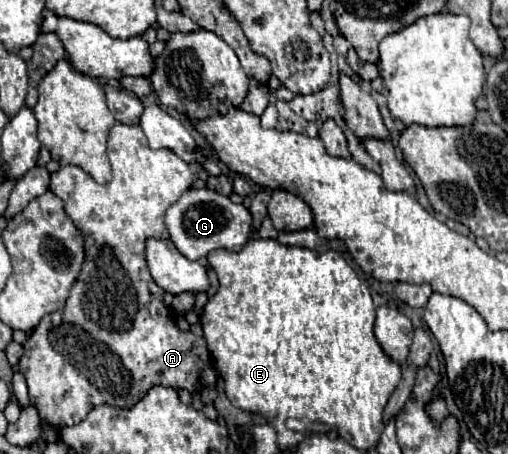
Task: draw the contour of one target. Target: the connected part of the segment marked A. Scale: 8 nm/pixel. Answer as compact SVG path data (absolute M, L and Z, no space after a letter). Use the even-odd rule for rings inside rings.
M116 121L116 125L110 129L110 135L108 135L108 157L110 157L110 163L112 163L112 181L108 181L108 183L104 183L104 185L96 183L86 171L82 171L82 169L76 167L76 165L64 165L60 171L52 173L52 181L50 181L50 191L56 193L60 199L64 199L64 203L66 203L66 215L74 221L74 225L76 225L76 227L82 231L82 235L84 235L86 263L82 265L82 271L80 271L80 275L78 275L78 281L74 283L74 287L72 287L72 291L70 291L70 297L68 297L68 301L66 301L66 307L60 309L60 311L56 311L56 313L46 315L46 317L38 323L38 327L30 333L30 339L24 343L24 355L22 355L20 363L18 363L18 367L20 367L20 373L26 377L28 391L30 391L30 403L38 409L40 417L46 419L46 421L48 421L50 425L54 425L54 427L66 427L66 425L76 425L76 423L80 423L80 421L92 411L92 407L96 407L96 405L112 405L112 407L130 409L130 407L134 407L134 405L146 395L146 391L148 391L150 387L154 387L154 385L172 387L172 389L176 389L176 391L178 391L178 389L186 389L186 391L190 391L190 393L194 395L194 393L200 393L202 389L206 389L206 387L210 387L210 385L214 387L214 385L216 385L216 379L218 379L216 367L212 365L212 369L210 369L210 353L208 353L208 347L206 347L206 339L204 339L204 337L198 337L198 335L194 335L194 333L190 333L190 331L180 331L180 329L176 327L176 323L174 323L174 313L172 313L172 311L164 305L164 301L162 301L164 289L158 287L158 285L154 283L154 279L150 277L150 271L146 269L146 257L144 257L144 243L146 243L146 237L162 237L162 239L168 237L168 229L166 229L166 225L164 225L164 213L166 213L166 209L168 209L172 203L178 201L178 197L180 197L184 191L188 191L188 189L194 185L194 181L198 179L198 171L200 171L202 165L200 165L198 161L188 163L188 161L180 159L172 149L156 149L156 151L152 151L152 149L148 147L148 141L146 141L146 137L144 137L144 133L142 133L142 129L140 129L140 125L126 125L126 123L120 123L120 121ZM86 283L88 283L88 289L90 289L90 287L94 289L94 285L96 285L96 301L94 301L94 299L88 299L88 317L86 317L84 307L82 307L82 299L84 299L84 295L86 295Z

